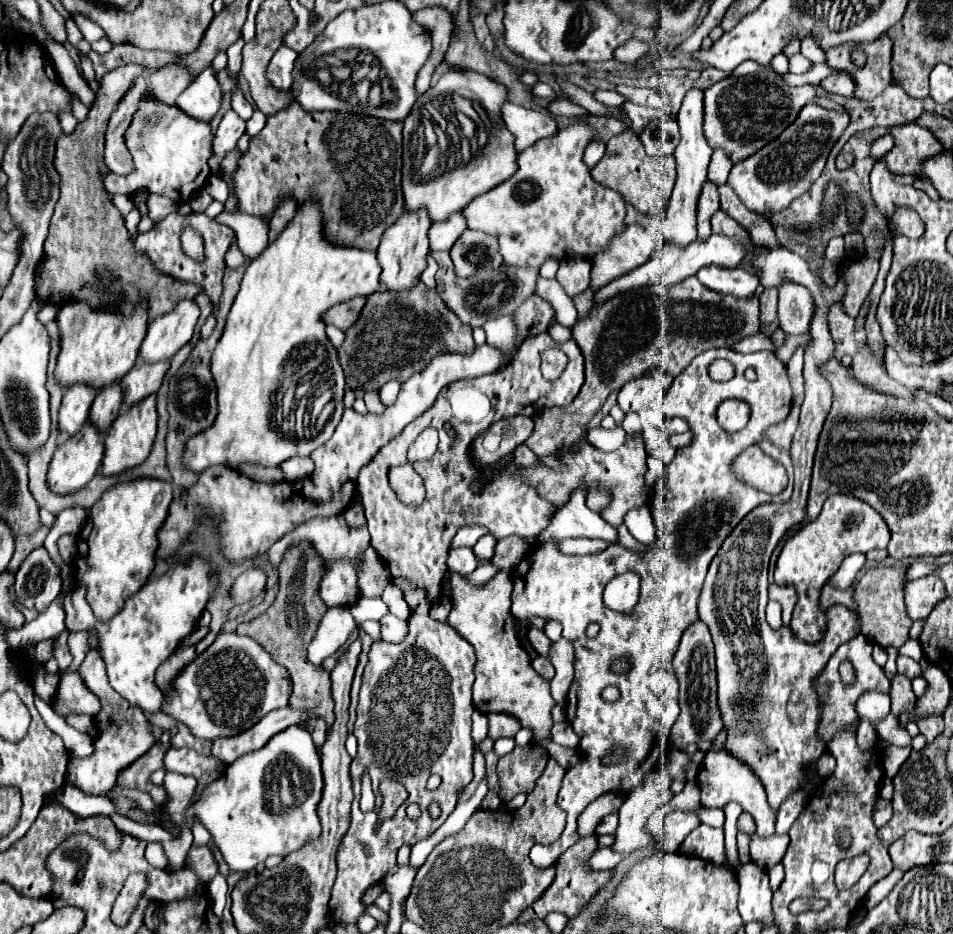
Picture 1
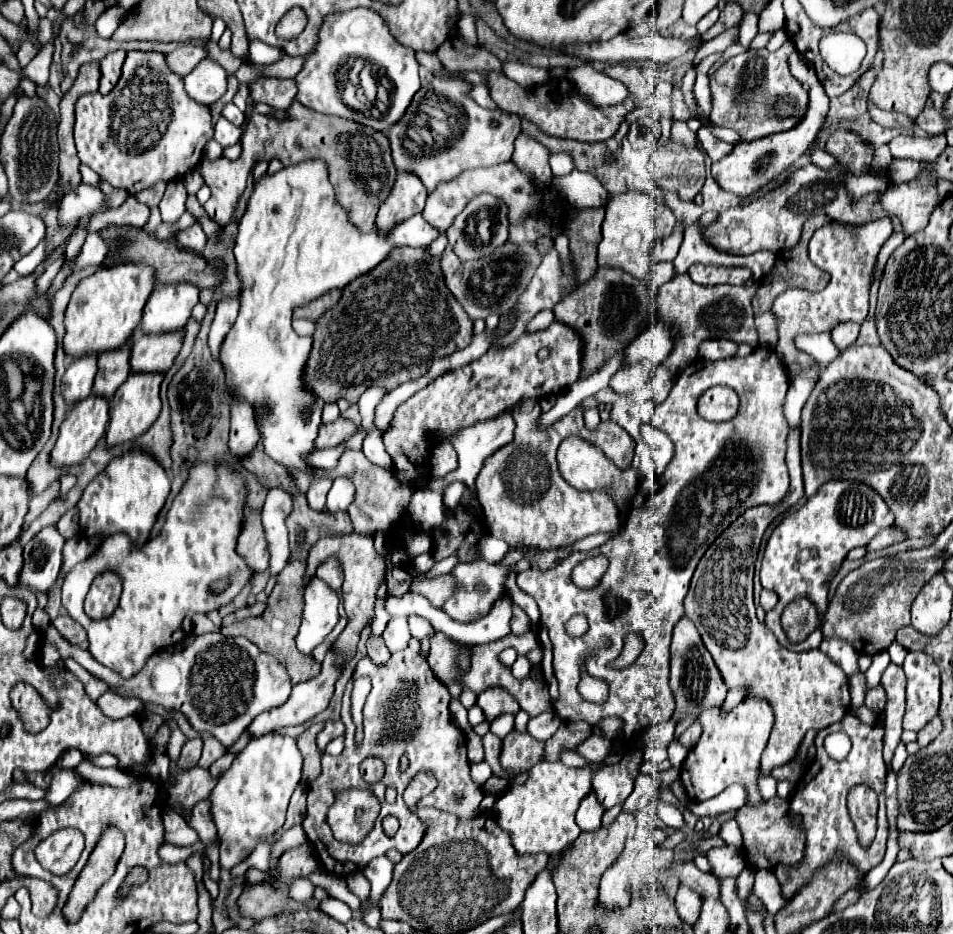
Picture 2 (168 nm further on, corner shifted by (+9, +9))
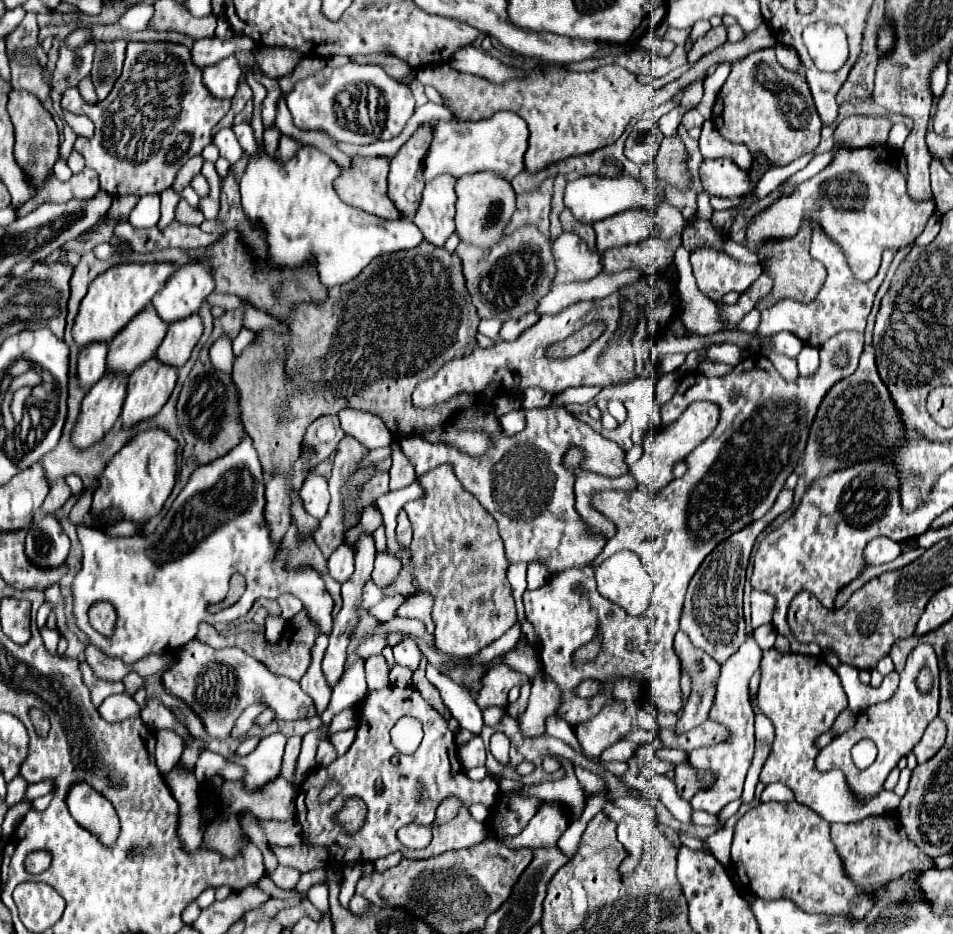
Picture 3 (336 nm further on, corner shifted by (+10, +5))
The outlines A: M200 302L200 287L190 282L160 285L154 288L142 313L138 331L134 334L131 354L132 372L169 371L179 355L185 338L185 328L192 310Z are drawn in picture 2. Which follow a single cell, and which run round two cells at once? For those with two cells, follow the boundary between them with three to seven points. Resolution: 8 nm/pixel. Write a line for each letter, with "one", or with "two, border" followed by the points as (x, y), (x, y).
A: two, border (183, 328), (151, 333), (138, 331)

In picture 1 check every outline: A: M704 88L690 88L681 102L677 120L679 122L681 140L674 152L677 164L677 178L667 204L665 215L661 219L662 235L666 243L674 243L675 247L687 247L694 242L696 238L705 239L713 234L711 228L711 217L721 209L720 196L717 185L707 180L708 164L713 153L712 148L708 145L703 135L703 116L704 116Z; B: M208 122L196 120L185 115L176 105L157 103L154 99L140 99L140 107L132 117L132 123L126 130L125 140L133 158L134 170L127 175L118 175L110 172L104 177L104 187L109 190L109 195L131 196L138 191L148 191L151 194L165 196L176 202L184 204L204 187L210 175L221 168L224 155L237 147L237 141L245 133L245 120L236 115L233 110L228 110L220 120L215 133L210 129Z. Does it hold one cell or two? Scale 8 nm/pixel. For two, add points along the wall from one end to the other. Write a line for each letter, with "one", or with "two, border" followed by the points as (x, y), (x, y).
A: two, border (706, 179), (696, 202), (695, 231), (697, 236)
B: two, border (214, 133), (210, 144), (211, 152), (207, 159), (207, 164), (213, 171)

